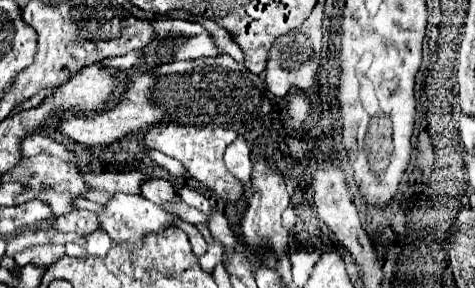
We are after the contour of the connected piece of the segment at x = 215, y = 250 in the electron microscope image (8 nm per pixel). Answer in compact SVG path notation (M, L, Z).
M213 240L213 242L209 242L207 244L207 252L199 258L199 266L205 270L205 272L213 272L213 268L215 268L215 264L219 264L221 262L221 242L217 242L217 240Z

